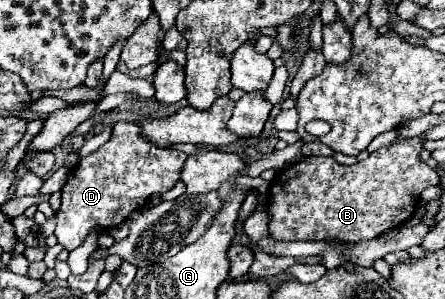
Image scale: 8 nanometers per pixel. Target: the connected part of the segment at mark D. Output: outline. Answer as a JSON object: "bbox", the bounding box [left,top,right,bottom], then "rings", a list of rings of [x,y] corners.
{"bbox":[55,122,187,250],"rings":[[[117,122],[111,140],[93,154],[81,158],[61,188],[61,208],[57,210],[55,226],[59,244],[73,250],[85,242],[91,230],[101,230],[99,226],[113,228],[125,222],[127,216],[145,206],[151,196],[163,194],[177,184],[185,158],[187,156],[179,150],[165,150],[149,144],[145,136],[141,136],[137,124]]]}

